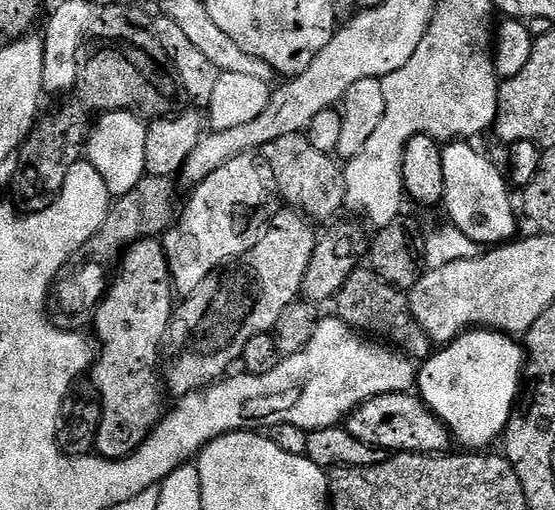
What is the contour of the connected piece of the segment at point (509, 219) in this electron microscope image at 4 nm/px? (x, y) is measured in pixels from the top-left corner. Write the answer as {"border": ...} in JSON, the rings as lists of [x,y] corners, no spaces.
{"border":[[[454,140],[443,149],[444,160],[444,207],[449,221],[464,232],[474,242],[478,242],[482,248],[493,248],[499,244],[505,244],[515,237],[514,234],[514,210],[516,214],[516,202],[510,199],[511,187],[505,173],[498,171],[498,166],[490,158],[485,158],[480,151],[466,140]]]}

